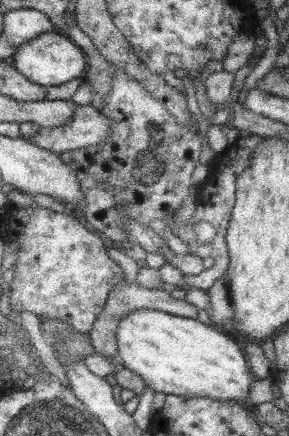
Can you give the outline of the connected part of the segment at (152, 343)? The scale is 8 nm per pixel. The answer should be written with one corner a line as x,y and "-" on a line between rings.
139,308
118,320
115,341
116,359
123,363
124,369
136,374
144,382
145,387
153,390
154,393
238,402
249,397
248,392
252,381
257,381
247,369
247,359
243,357
235,341
201,325
197,320
177,317
163,311

